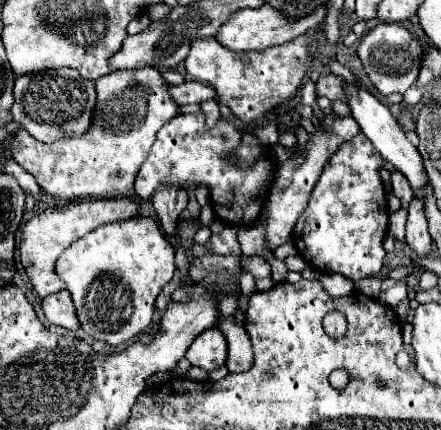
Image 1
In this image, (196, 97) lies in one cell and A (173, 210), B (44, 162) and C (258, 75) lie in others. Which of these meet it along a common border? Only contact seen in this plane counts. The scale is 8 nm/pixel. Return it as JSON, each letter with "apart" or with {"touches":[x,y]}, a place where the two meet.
{"A":"apart","B":{"touches":[172,97]},"C":{"touches":[204,83]}}

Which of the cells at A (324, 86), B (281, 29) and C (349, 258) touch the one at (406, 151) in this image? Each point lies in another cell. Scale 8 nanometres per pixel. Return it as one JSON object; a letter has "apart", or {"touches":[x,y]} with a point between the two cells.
{"A":{"touches":[344,91]},"B":"apart","C":{"touches":[372,144]}}

